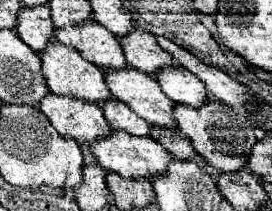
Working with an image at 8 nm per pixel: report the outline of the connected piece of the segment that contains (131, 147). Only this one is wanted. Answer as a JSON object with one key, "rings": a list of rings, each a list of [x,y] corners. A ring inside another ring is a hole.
{"rings":[[[113,130],[109,138],[101,140],[101,142],[93,142],[93,146],[89,146],[91,152],[95,154],[95,158],[99,160],[99,164],[123,178],[155,178],[155,176],[165,176],[167,174],[167,166],[173,160],[171,154],[153,138],[137,138],[125,132],[117,132]]]}

